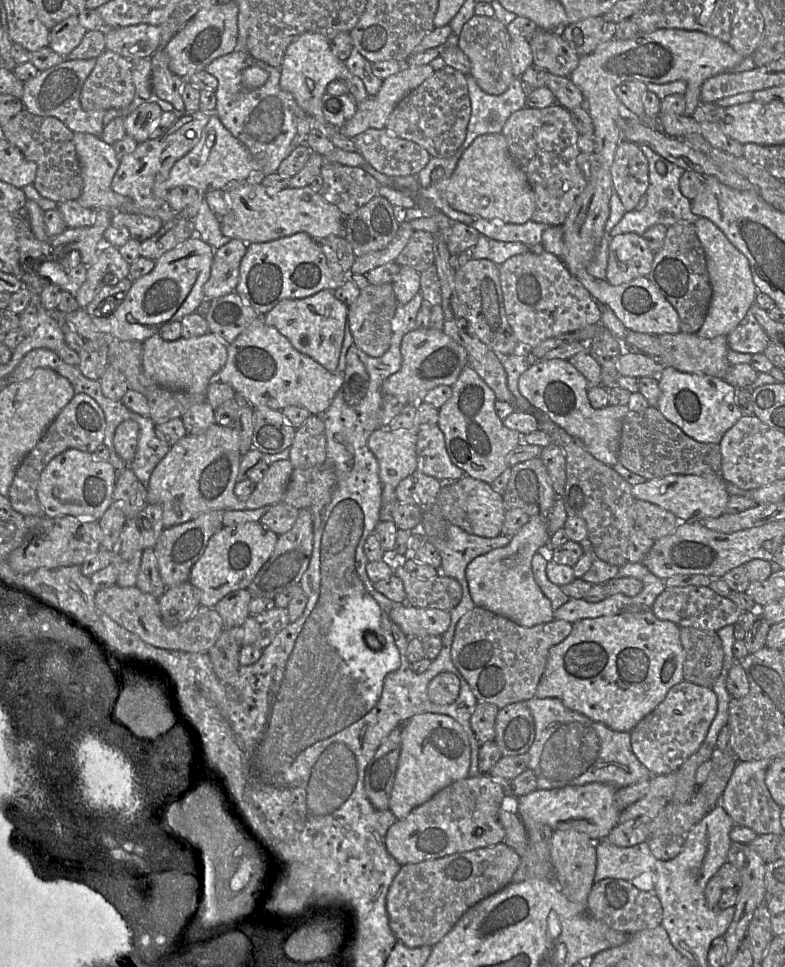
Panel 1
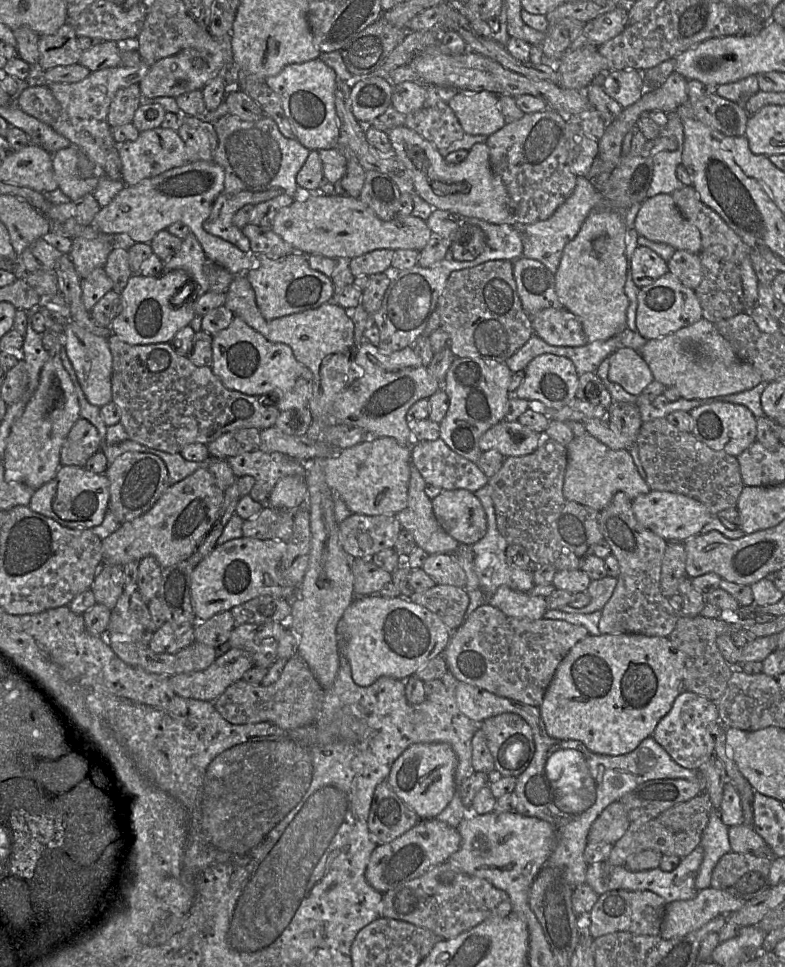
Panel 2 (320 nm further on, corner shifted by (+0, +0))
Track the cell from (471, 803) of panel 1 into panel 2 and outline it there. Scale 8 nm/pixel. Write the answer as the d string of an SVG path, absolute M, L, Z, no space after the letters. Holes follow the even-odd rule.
M422 819L410 830L393 841L378 845L371 854L365 877L367 882L382 894L403 882L417 878L432 867L446 862L459 850L461 836L457 828L438 819Z

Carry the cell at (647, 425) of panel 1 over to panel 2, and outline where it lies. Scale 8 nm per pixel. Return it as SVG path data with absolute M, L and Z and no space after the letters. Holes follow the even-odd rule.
M667 418L643 422L635 444L651 490L694 498L704 504L713 516L721 510L737 508L744 483L736 457L713 450L693 433L679 430Z

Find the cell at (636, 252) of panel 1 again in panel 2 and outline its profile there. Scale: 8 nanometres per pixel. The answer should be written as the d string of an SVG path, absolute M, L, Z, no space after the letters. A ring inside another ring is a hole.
M638 246L632 256L632 278L638 288L646 287L669 272L667 262L652 249Z

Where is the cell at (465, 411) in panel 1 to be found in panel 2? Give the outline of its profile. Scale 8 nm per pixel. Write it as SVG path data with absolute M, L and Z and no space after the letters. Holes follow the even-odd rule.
M456 358L444 381L449 408L440 424L440 438L456 453L476 463L482 455L481 436L497 423L505 420L507 403L511 397L508 387L513 373L506 363L484 361L480 358Z

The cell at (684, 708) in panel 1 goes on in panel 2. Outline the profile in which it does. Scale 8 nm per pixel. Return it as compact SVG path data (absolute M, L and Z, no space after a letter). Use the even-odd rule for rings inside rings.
M684 691L674 701L669 713L658 723L652 737L681 767L698 770L714 757L719 714L717 703L693 692Z

